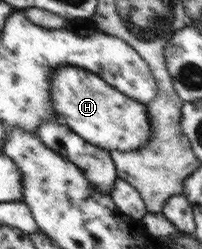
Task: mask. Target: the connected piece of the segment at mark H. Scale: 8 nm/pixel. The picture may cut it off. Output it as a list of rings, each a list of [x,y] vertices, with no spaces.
[[[58,66],[52,74],[51,90],[57,116],[83,140],[105,150],[121,152],[144,148],[150,142],[153,128],[147,104],[125,96],[103,77],[77,66]]]

